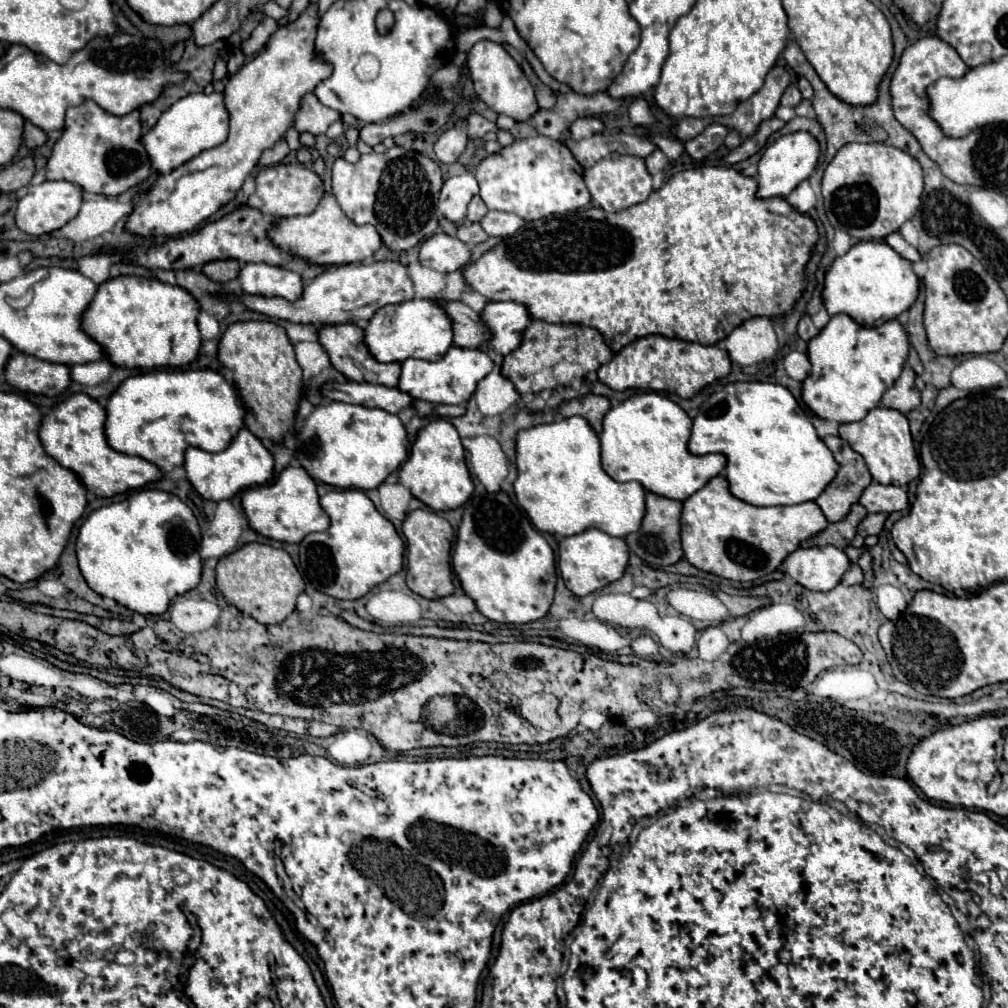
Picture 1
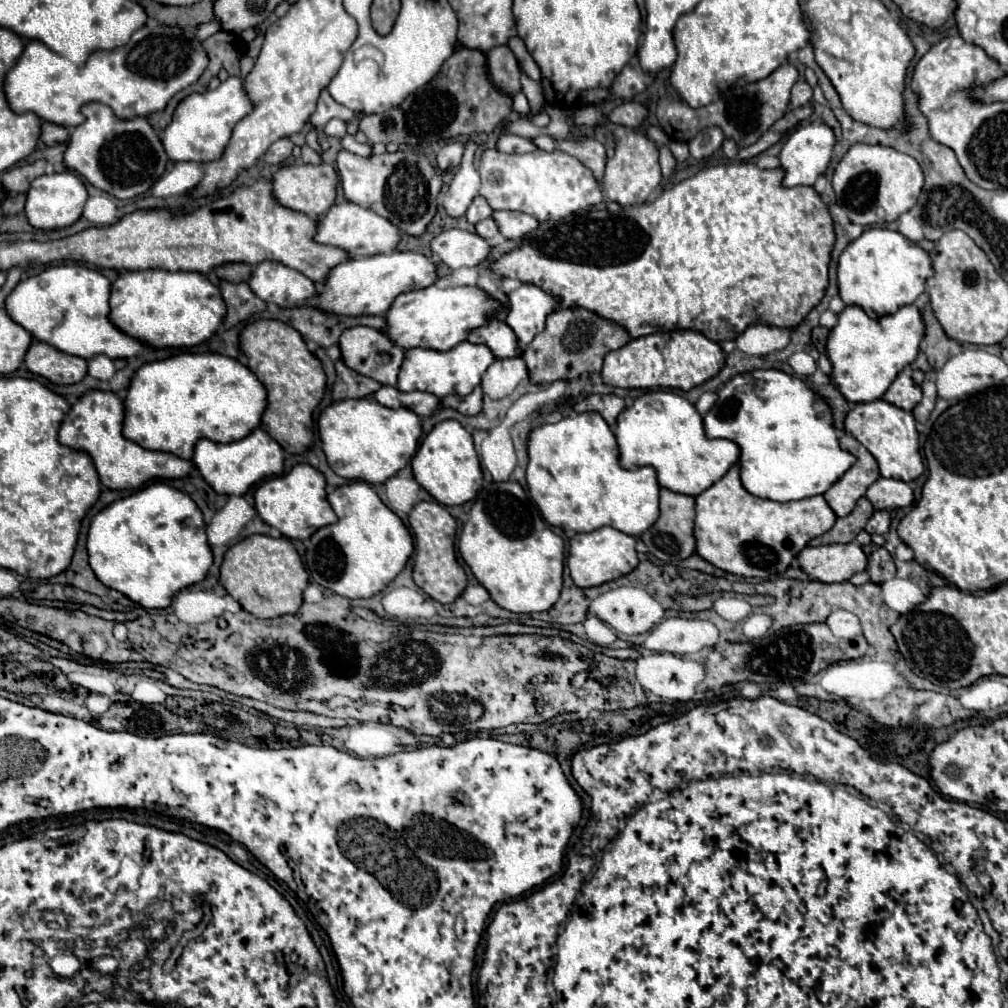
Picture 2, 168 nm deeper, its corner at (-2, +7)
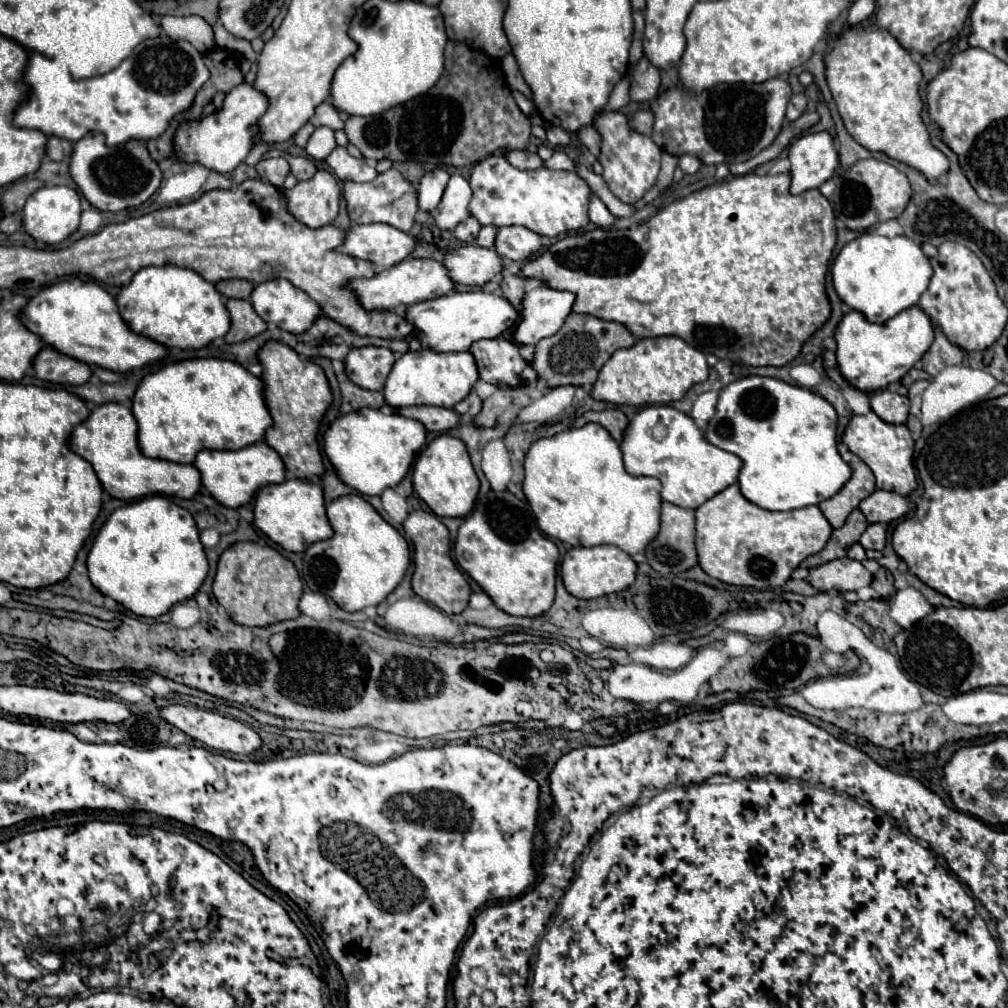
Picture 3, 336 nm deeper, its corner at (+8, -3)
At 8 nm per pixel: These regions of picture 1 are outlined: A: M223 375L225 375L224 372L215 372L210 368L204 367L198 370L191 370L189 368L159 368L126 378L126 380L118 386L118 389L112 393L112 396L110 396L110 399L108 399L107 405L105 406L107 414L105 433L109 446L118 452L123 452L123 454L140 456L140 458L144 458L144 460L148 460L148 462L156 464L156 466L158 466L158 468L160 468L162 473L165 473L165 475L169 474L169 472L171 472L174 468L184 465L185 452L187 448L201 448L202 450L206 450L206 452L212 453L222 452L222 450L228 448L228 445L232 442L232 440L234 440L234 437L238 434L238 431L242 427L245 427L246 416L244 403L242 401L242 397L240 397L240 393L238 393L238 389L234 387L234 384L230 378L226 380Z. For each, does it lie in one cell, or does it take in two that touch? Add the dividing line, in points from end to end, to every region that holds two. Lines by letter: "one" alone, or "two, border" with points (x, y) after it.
A: one

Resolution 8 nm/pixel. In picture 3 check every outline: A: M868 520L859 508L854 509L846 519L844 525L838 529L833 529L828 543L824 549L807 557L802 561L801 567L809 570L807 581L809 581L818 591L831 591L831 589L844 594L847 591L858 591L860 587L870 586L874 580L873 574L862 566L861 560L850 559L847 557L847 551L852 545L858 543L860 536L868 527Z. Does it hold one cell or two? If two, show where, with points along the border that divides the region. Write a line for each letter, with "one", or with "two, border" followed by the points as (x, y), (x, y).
A: two, border (846, 556), (833, 558), (808, 569)

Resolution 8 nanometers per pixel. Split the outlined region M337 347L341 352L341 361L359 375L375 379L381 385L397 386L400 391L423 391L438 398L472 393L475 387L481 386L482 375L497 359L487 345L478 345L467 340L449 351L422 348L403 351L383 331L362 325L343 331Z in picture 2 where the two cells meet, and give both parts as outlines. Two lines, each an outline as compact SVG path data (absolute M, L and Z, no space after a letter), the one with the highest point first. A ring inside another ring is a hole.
M362 325L350 327L349 330L341 333L337 347L341 352L341 361L346 364L346 367L353 369L359 375L375 379L381 385L397 386L397 377L405 357L405 351L392 343L383 331Z
M462 341L449 351L413 348L405 351L403 363L397 377L397 388L400 391L423 391L432 393L438 398L448 395L466 396L481 386L481 379L486 369L496 361L496 357L487 345L478 345Z

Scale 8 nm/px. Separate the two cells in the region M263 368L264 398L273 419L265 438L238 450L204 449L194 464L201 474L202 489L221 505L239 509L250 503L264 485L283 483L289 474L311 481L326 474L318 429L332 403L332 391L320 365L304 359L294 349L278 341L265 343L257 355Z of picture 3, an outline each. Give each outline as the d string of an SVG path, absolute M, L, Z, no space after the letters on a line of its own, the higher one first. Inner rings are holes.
M278 341L265 343L257 357L263 368L261 379L265 384L264 398L273 419L273 425L268 428L263 440L280 455L287 472L292 477L305 481L311 481L314 477L322 478L326 474L326 467L323 461L324 453L322 453L318 429L320 429L324 414L328 411L333 400L332 391L322 367L313 362L312 359L302 358L294 349Z
M264 440L238 450L204 449L198 452L193 465L200 471L202 489L230 509L250 503L264 485L283 483L289 478L280 455Z

